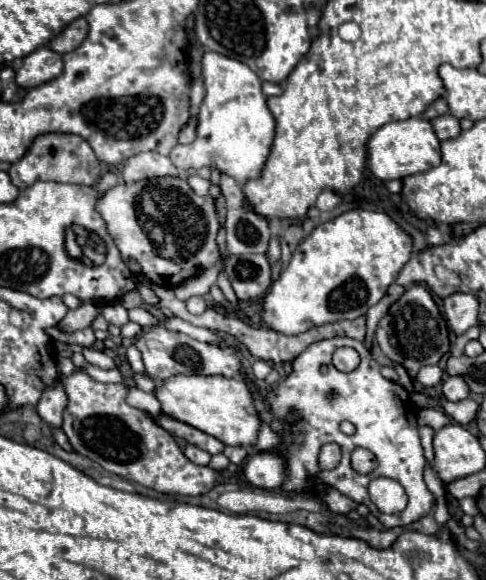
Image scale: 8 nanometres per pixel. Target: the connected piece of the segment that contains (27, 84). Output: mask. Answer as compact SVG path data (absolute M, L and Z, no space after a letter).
M40 47L24 59L24 65L16 71L16 81L24 89L32 89L32 87L38 87L38 85L58 77L62 73L62 69L64 69L62 55L58 55L46 47Z

